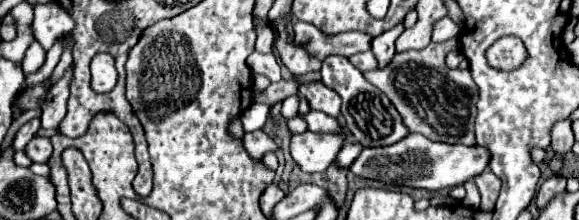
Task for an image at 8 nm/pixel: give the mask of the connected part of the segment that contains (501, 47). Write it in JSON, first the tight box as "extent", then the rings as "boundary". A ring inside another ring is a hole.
{"extent":[486,37,526,71],"boundary":[[[502,37],[488,48],[486,58],[491,67],[511,71],[522,65],[522,61],[526,59],[526,49],[520,39]]]}

